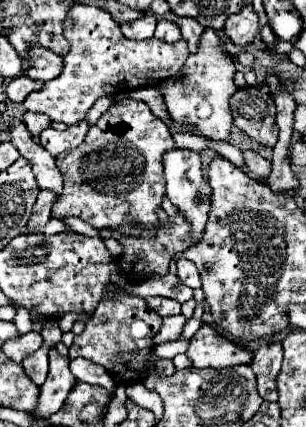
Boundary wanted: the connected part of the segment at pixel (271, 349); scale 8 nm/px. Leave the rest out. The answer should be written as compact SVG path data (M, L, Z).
M270 344L260 346L254 360L252 370L258 378L258 392L266 402L278 402L278 390L276 390L276 376L282 366L282 346Z

